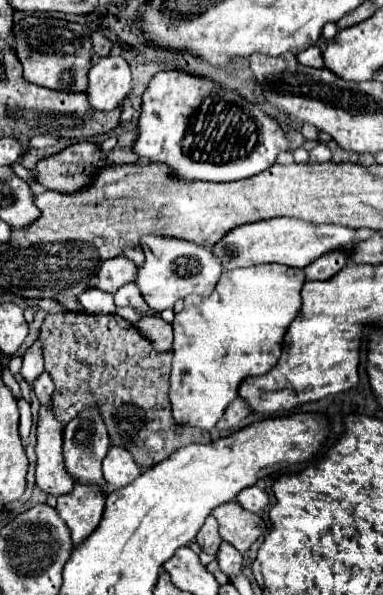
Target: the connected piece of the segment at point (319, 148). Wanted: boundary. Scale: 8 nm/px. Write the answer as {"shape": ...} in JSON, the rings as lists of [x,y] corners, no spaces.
{"shape":[[[318,142],[310,150],[310,162],[330,162],[330,160],[332,160],[332,152],[328,150],[328,146],[324,142]]]}

